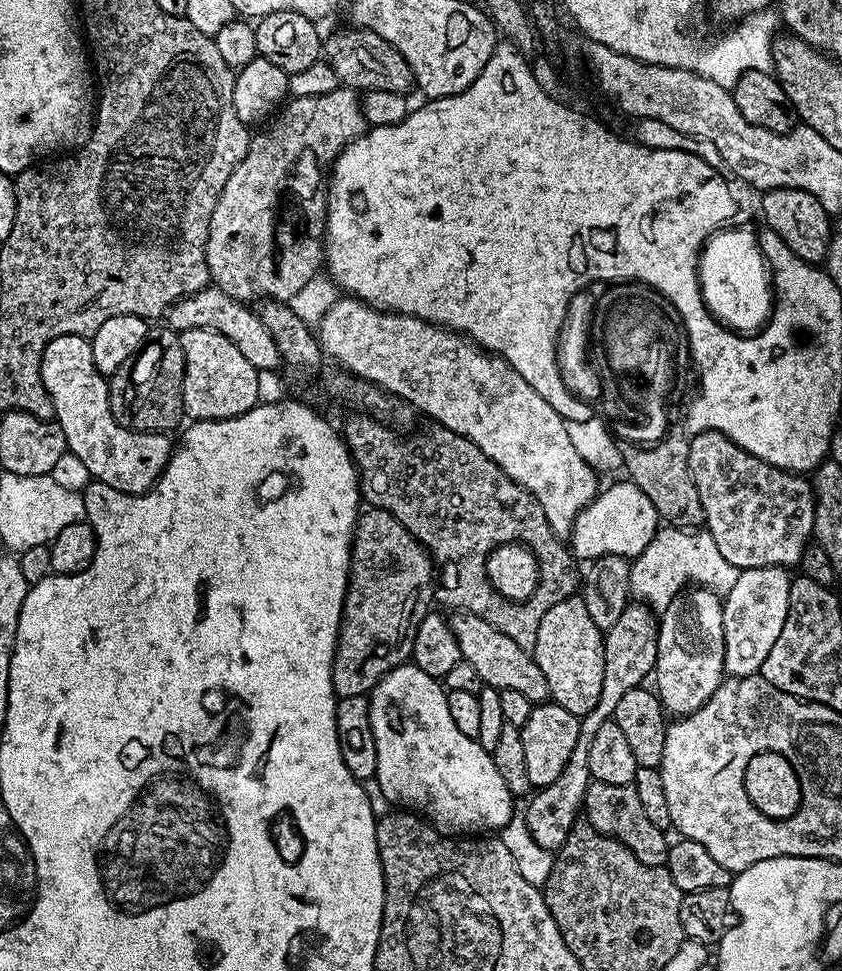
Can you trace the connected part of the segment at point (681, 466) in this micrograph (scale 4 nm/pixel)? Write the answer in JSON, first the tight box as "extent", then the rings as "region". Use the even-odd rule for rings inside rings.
{"extent":[623,442,704,530],"region":[[[635,442],[623,445],[623,471],[627,479],[636,483],[654,504],[659,519],[669,528],[696,530],[704,524],[702,498],[698,498],[698,486],[690,474],[687,443],[668,444],[661,442],[651,446],[641,446]]]}

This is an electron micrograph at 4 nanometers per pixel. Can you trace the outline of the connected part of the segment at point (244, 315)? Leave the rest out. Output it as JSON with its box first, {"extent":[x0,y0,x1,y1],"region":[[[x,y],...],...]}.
{"extent":[166,286,281,371],"region":[[[213,286],[203,288],[193,296],[183,296],[178,303],[173,304],[166,313],[166,324],[174,332],[205,328],[230,338],[230,342],[234,342],[234,346],[238,346],[238,351],[246,357],[246,362],[258,370],[277,371],[281,367],[280,351],[274,338],[270,338],[270,330],[266,330],[259,311]]]}

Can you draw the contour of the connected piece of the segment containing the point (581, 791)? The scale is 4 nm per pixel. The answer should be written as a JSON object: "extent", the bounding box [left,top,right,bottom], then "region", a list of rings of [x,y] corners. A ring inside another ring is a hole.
{"extent":[522,602,658,854],"region":[[[643,602],[629,603],[628,607],[622,610],[622,618],[614,622],[604,632],[604,669],[602,670],[602,698],[598,698],[598,706],[590,710],[590,714],[580,717],[580,729],[578,730],[578,742],[574,742],[574,750],[570,754],[570,762],[562,770],[562,774],[548,788],[541,788],[535,793],[536,797],[528,804],[528,809],[523,809],[522,815],[526,818],[526,826],[530,826],[530,835],[534,837],[534,842],[542,846],[545,850],[550,850],[554,854],[560,851],[570,838],[570,830],[576,825],[578,817],[584,807],[584,795],[588,785],[592,783],[590,774],[590,746],[594,743],[594,738],[598,735],[598,729],[613,719],[618,710],[618,701],[627,694],[629,690],[641,687],[644,680],[653,675],[656,666],[656,655],[658,654],[658,616],[653,609]]]}

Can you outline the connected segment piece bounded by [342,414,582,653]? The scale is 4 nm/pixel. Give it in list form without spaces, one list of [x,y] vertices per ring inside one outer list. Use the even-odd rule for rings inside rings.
[[[354,414],[345,422],[344,428],[342,424],[342,435],[345,444],[348,446],[349,452],[352,453],[352,461],[356,463],[356,470],[360,477],[360,494],[361,497],[371,507],[386,510],[394,518],[398,518],[398,522],[402,522],[402,526],[406,526],[406,530],[410,530],[410,534],[414,534],[414,538],[420,545],[427,550],[429,556],[432,557],[435,575],[438,577],[438,587],[434,592],[434,600],[437,605],[445,604],[446,607],[452,608],[456,612],[469,612],[478,618],[482,618],[486,622],[490,622],[490,626],[494,626],[494,630],[502,630],[502,634],[506,634],[506,638],[510,638],[513,642],[518,642],[518,646],[522,646],[522,650],[531,653],[538,642],[538,625],[542,622],[542,617],[551,610],[558,602],[562,602],[566,598],[577,595],[578,589],[582,584],[582,572],[576,565],[578,560],[573,555],[571,547],[561,537],[554,534],[554,530],[550,526],[550,522],[546,520],[546,514],[542,510],[542,506],[538,506],[538,502],[526,491],[522,486],[515,484],[511,478],[497,466],[490,458],[486,458],[486,454],[482,454],[482,450],[478,450],[478,446],[474,446],[474,442],[470,442],[466,437],[454,434],[454,430],[446,430],[438,423],[433,423],[432,428],[428,428],[425,432],[420,432],[417,436],[412,436],[409,440],[403,440],[400,436],[395,436],[393,429],[389,427],[383,420],[378,420],[374,416],[365,414]],[[519,542],[529,549],[536,556],[537,562],[540,564],[540,584],[537,589],[530,594],[528,600],[522,602],[507,600],[502,594],[492,588],[492,584],[488,581],[485,572],[485,564],[489,554],[503,544]]]

